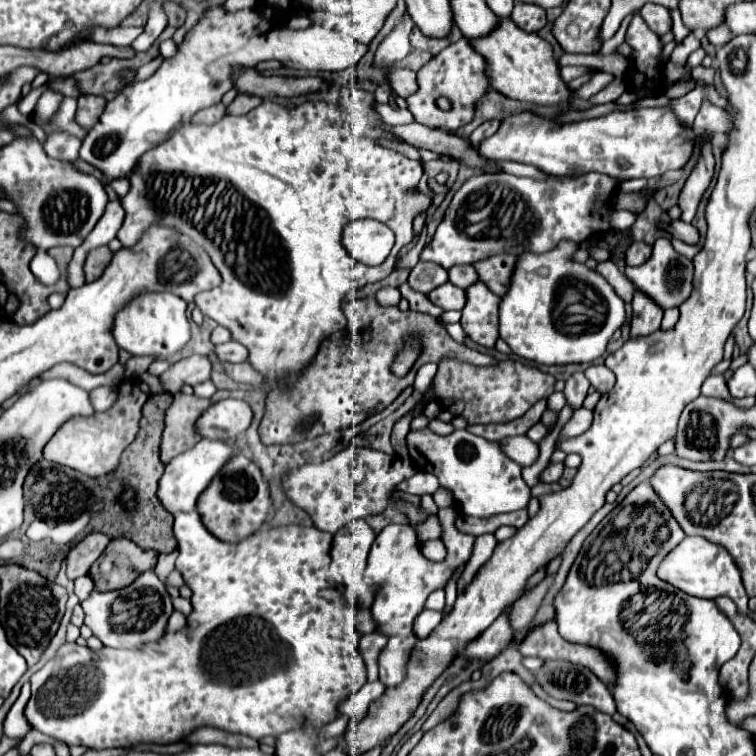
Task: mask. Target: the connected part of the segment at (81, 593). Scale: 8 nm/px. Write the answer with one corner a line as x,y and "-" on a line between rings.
79,576
73,582
75,582
75,594
77,594
77,598
85,600
91,594
91,590
93,590
93,580
89,576

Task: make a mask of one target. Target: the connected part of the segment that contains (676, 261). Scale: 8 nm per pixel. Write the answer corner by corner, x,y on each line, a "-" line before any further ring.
659,238
653,244
651,258
641,266
625,266
625,276
635,284
635,288
647,294
659,308
679,308
689,296
693,286
693,262
681,254
677,254
669,242
669,238

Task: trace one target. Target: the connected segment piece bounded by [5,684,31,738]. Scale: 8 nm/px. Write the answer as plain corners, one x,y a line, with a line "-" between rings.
23,684
19,698
15,700
13,708
9,710
9,714
5,718
5,736
9,736
9,738
23,738
31,730
31,726
29,726
25,714
23,714
25,704
29,700
29,694
31,694
29,692
29,684

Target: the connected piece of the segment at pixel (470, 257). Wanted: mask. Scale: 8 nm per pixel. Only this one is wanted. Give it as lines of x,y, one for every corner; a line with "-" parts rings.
599,172
579,176
549,176
545,182
533,178
517,178
511,174
479,174
463,182
455,192
443,222
429,246
425,246
421,260
431,260
445,270
457,264
475,264
495,254
523,254
549,252
561,240
581,244
591,236
625,230
635,222
627,210
615,210
613,198
621,180

